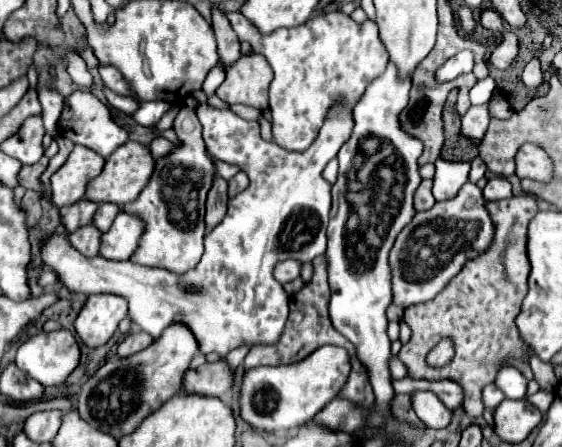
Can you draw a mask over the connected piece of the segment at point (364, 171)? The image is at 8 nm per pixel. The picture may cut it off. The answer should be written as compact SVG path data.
M390 61L386 71L376 77L354 107L354 131L338 151L338 179L332 185L332 213L328 225L328 281L332 287L330 319L336 331L350 339L356 347L360 363L366 367L374 389L372 415L366 427L382 429L388 421L394 401L392 377L388 369L390 339L386 335L386 310L392 303L392 275L388 253L396 235L404 229L412 215L412 197L420 185L418 157L422 143L400 131L398 115L408 105L410 79L402 77Z

